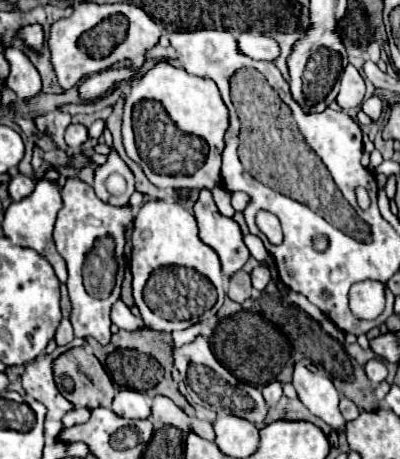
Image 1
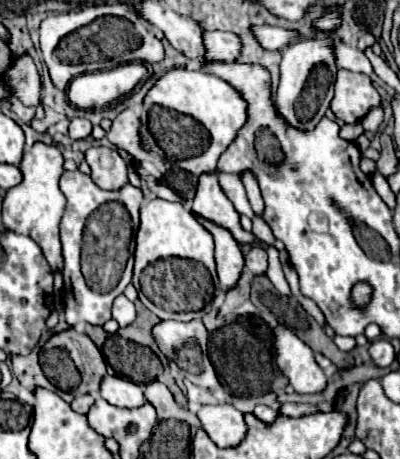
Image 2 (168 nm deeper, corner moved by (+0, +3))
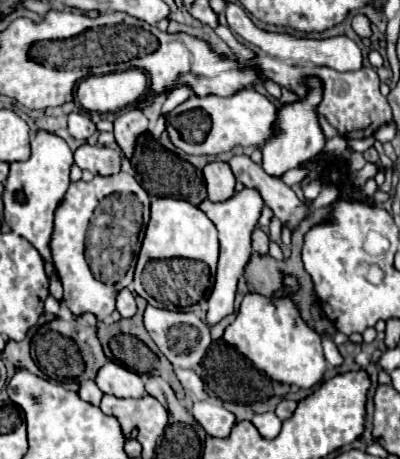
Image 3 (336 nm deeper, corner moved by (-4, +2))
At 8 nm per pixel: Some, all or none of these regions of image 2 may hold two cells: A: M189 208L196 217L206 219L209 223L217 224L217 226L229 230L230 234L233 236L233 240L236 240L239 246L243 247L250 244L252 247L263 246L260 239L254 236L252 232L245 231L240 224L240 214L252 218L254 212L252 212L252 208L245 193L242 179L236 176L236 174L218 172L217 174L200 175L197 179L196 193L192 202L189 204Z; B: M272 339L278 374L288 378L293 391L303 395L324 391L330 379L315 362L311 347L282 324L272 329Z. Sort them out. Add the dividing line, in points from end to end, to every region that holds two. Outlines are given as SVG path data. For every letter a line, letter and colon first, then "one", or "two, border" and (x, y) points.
A: two, border (217, 174), (221, 190), (239, 214)
B: one

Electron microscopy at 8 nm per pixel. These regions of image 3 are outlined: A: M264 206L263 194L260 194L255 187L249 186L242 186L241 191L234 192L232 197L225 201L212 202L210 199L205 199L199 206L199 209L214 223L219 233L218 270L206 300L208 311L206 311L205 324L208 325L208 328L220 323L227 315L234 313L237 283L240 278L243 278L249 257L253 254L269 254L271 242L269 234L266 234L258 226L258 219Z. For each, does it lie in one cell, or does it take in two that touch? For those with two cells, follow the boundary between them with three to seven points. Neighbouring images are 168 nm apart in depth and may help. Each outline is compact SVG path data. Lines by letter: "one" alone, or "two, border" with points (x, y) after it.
A: two, border (257, 225), (250, 233), (250, 247), (253, 253)

